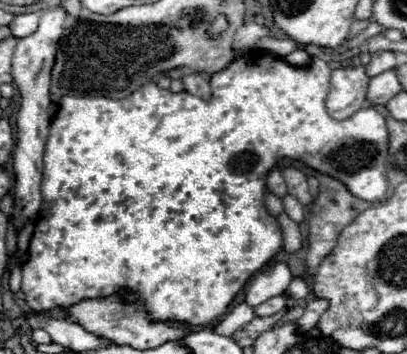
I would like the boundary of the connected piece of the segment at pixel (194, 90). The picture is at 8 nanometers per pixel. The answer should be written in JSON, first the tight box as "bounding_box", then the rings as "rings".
{"bounding_box":[181,73,211,99],"rings":[[[193,73],[193,75],[187,75],[181,79],[183,85],[185,85],[185,91],[189,91],[191,95],[197,95],[201,99],[209,99],[211,93],[209,93],[209,81],[205,75],[201,73]]]}

